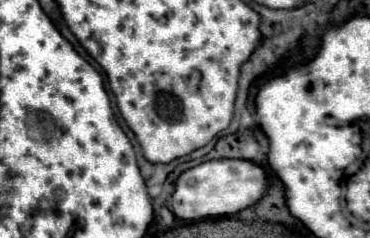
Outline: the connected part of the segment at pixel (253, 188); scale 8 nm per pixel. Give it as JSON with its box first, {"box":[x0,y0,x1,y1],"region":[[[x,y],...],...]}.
{"box":[170,159,268,221],"region":[[[218,159],[204,161],[176,179],[176,187],[170,201],[170,211],[184,221],[196,221],[206,217],[226,217],[234,215],[246,207],[258,203],[268,187],[266,171],[250,161],[240,159]]]}

